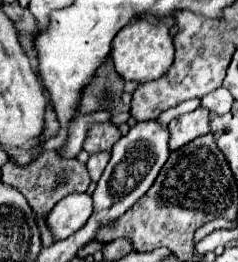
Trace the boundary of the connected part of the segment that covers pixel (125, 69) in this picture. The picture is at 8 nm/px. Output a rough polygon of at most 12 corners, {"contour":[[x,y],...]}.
{"contour":[[132,20],[112,42],[124,80],[158,80],[174,62],[168,26]]}

